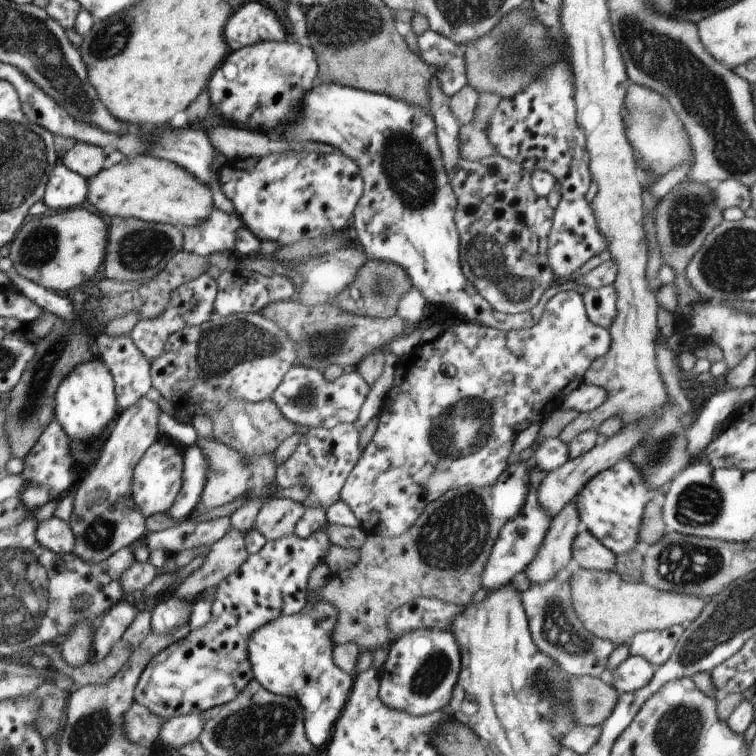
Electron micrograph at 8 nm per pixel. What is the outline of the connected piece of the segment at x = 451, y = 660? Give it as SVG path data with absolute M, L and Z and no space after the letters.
M418 629L408 632L388 646L386 660L378 671L378 696L384 706L414 716L442 711L444 706L448 706L448 698L452 696L460 664L461 652L449 629Z

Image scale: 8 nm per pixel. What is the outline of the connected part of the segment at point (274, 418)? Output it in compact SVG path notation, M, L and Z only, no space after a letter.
M271 398L256 403L230 400L212 419L213 439L236 449L246 460L262 454L272 454L286 438L299 431L298 426L281 413Z

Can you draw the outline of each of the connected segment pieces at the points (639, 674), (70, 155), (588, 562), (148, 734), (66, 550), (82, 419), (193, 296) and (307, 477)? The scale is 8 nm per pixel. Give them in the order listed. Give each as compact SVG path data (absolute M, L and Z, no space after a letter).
M629 655L606 680L618 695L644 688L654 678L655 667L645 658Z
M79 142L63 155L66 168L89 180L103 170L107 151L94 144Z
M586 528L580 529L580 534L572 545L572 552L574 567L612 571L616 566L616 555Z
M134 702L124 712L124 732L130 742L152 748L158 743L158 732L162 728L162 721L161 717Z
M58 517L40 521L36 529L36 540L37 544L42 544L44 548L61 555L73 553L76 544L70 524Z
M96 359L74 366L62 380L55 394L54 420L63 425L64 432L71 440L88 444L100 442L106 428L118 417L119 404L116 402L119 400L116 400L114 381L108 368L102 362L96 362Z
M205 273L198 276L182 286L178 286L175 291L172 291L170 302L166 306L166 310L156 316L156 318L140 319L134 328L131 330L132 342L138 350L150 361L152 358L158 358L164 352L164 346L168 341L168 336L171 336L176 331L182 331L183 328L192 325L204 324L206 320L210 320L214 315L214 300L218 294L216 279L212 278L210 273Z
M340 423L334 427L316 427L303 430L304 437L300 439L295 452L278 468L276 473L277 484L282 488L290 486L306 486L310 488L310 496L306 498L303 504L306 507L318 507L322 510L328 510L334 502L340 500L340 492L351 470L356 466L364 448L360 446L360 431L352 424Z

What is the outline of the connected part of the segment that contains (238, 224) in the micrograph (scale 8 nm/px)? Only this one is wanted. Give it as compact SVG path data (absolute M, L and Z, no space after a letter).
M214 207L208 222L193 227L183 227L183 250L209 256L212 252L233 252L236 247L236 232L245 226L238 214L226 214Z

